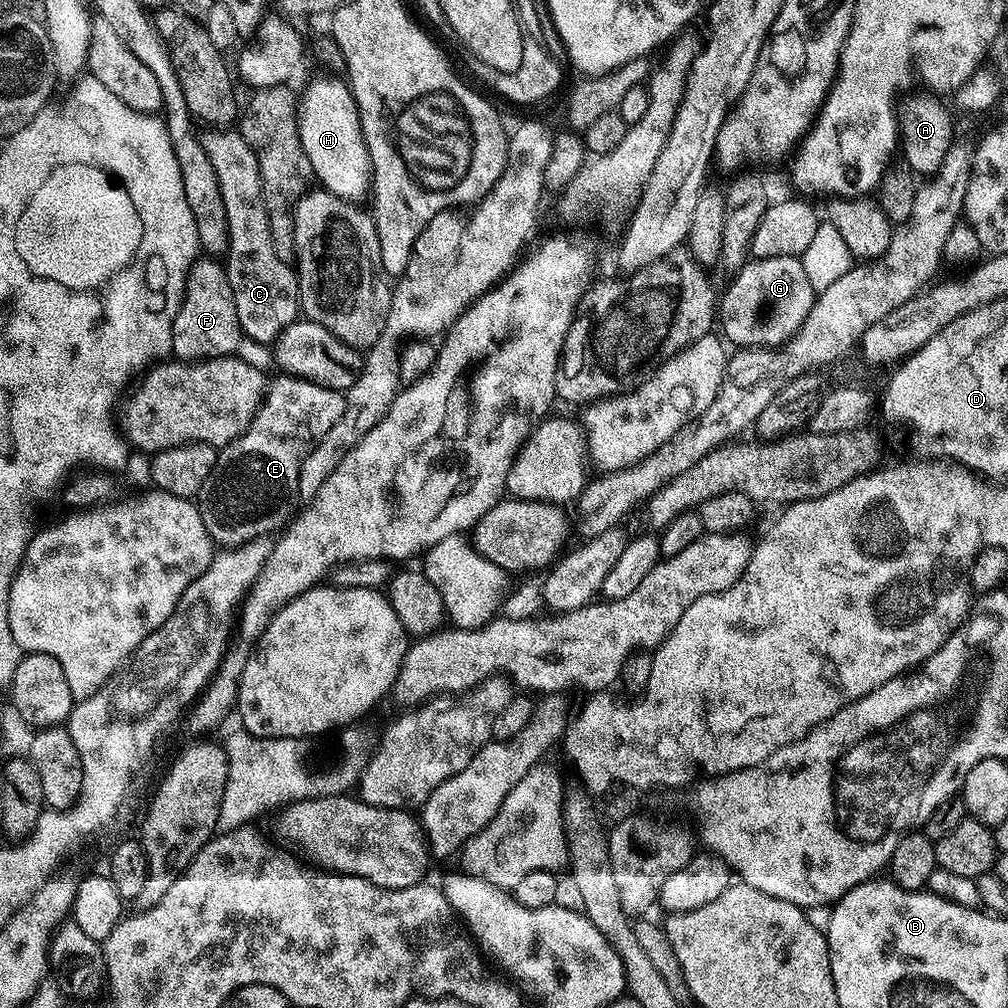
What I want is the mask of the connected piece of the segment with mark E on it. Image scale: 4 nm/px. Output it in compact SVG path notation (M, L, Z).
M280 374L277 375L277 377L277 380L273 379L271 383L269 383L264 402L260 405L260 409L257 410L251 426L248 427L237 440L232 440L226 447L219 449L214 470L210 470L210 478L206 478L206 482L202 482L200 493L194 498L198 514L202 514L202 522L206 525L206 534L212 539L213 545L223 546L228 550L237 548L240 544L248 544L251 540L271 537L271 532L273 532L273 534L279 533L281 529L292 520L298 508L296 500L299 501L301 499L300 471L302 470L304 459L308 457L316 443L328 433L330 426L334 426L334 422L338 422L338 418L342 418L342 410L344 409L343 392L335 392L329 388L323 388L309 380L300 380L297 376Z

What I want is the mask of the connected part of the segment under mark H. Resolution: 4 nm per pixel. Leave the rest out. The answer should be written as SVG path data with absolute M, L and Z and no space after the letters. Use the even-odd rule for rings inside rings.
M343 79L340 80L316 80L304 96L298 100L298 115L300 117L300 137L302 138L302 150L306 150L306 158L310 158L312 175L322 183L323 191L332 192L338 198L360 202L364 195L372 192L372 163L368 147L362 134L360 115L356 100L352 97L352 90Z

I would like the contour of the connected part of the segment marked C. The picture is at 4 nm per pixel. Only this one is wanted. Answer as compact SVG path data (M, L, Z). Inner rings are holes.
M216 126L206 131L210 132L201 131L198 137L218 176L218 187L226 208L229 226L226 267L230 290L234 294L234 310L238 310L240 331L254 343L268 346L301 315L300 283L295 267L282 262L282 258L278 258L278 250L274 250L256 151L238 130L231 127Z

